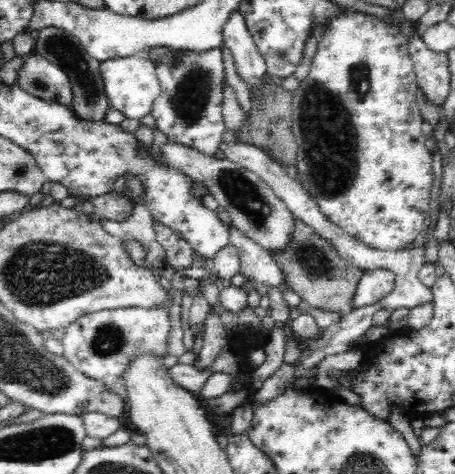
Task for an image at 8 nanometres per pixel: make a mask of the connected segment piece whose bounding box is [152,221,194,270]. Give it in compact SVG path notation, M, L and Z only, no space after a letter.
M154 221L152 229L154 229L156 235L156 241L166 253L164 257L165 264L169 264L174 270L192 266L192 253L194 252L182 236L158 221Z

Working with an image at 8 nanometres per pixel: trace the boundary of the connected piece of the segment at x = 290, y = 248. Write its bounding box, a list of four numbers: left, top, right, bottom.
[271,219,364,316]

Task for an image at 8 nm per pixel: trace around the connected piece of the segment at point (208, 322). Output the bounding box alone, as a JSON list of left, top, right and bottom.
[194,307,228,371]

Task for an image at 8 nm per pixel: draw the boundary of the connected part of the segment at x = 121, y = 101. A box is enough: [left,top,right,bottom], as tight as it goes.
[99,55,161,120]

